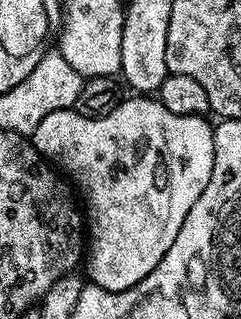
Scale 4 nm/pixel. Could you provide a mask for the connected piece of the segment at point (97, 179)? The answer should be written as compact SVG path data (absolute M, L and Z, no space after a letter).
M136 96L133 100L121 99L105 116L84 116L81 112L77 112L75 107L71 107L54 110L54 114L46 114L46 118L38 122L30 137L36 153L59 169L73 185L76 183L84 191L82 204L86 209L86 264L88 260L86 276L91 283L97 284L99 288L104 288L108 292L121 292L127 288L133 288L138 282L142 282L142 278L146 278L146 274L150 274L150 270L158 266L158 262L162 262L166 250L174 246L174 238L178 238L178 230L182 230L182 222L186 222L186 214L190 214L194 202L198 202L202 190L206 190L210 182L210 174L214 170L214 128L211 123L208 125L208 122L203 116L170 114L170 110L162 106L160 99L147 100L144 96Z

